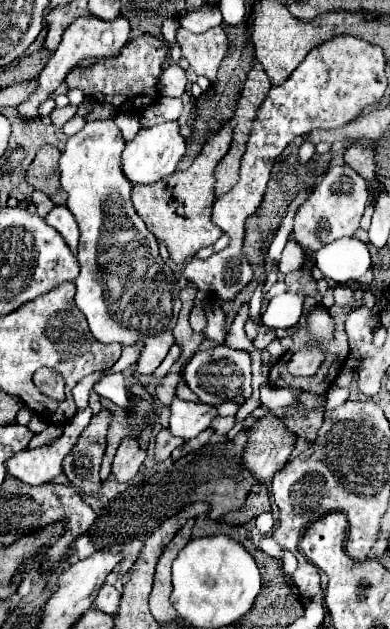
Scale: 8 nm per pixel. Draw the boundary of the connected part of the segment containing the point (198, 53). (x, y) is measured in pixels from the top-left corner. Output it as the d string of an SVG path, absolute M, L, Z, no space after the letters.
M216 26L202 34L178 28L176 40L182 48L182 56L190 62L190 68L198 76L206 76L210 82L214 82L216 70L228 52L228 38L224 28Z

